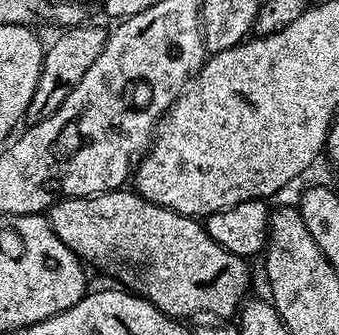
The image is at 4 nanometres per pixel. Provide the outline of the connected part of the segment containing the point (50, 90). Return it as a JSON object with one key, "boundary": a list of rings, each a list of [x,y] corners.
{"boundary":[[[81,25],[61,30],[60,36],[52,44],[50,42],[47,44],[42,69],[38,73],[38,85],[34,89],[34,97],[30,97],[26,116],[29,124],[41,123],[46,121],[46,117],[58,113],[62,101],[66,101],[66,97],[74,93],[74,85],[82,81],[86,69],[90,69],[90,65],[98,61],[98,53],[102,53],[108,40],[108,31],[105,28],[88,26]]]}

